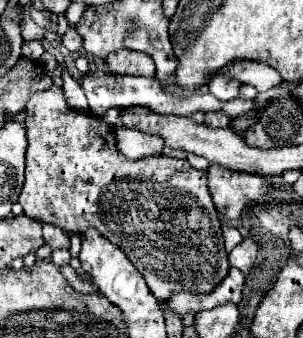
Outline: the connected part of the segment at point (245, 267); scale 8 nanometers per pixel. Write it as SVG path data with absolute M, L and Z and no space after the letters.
M243 239L231 253L229 253L229 263L231 267L237 267L241 273L249 273L257 257L257 245L251 239Z

